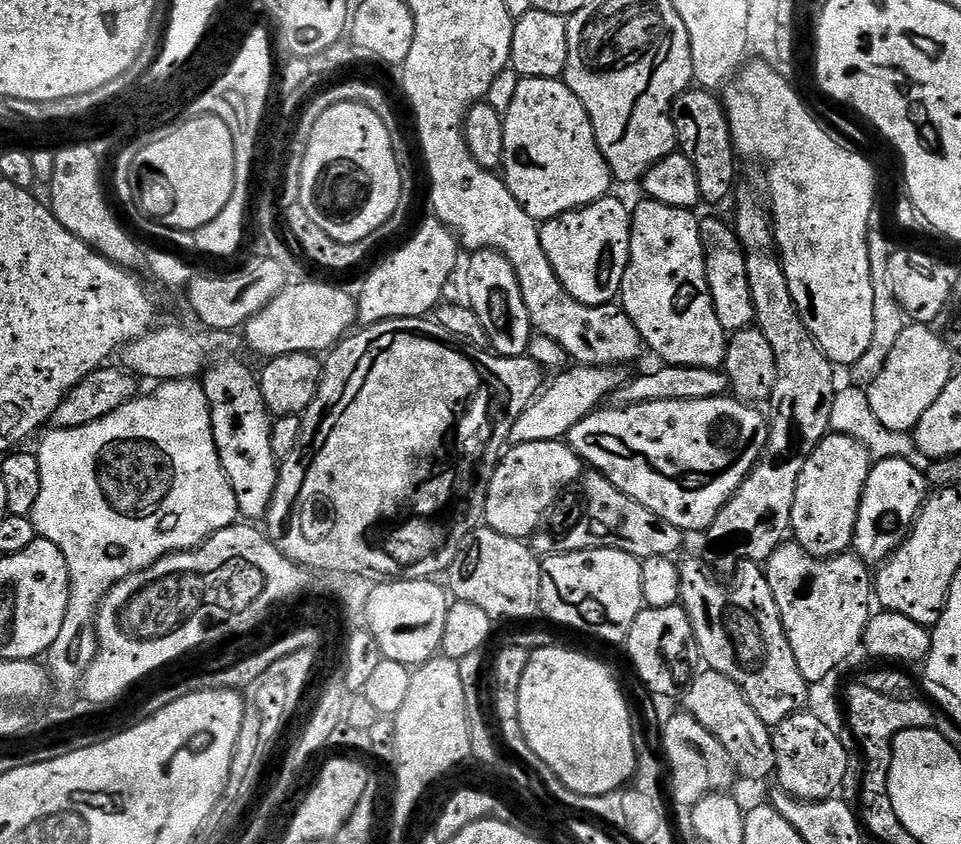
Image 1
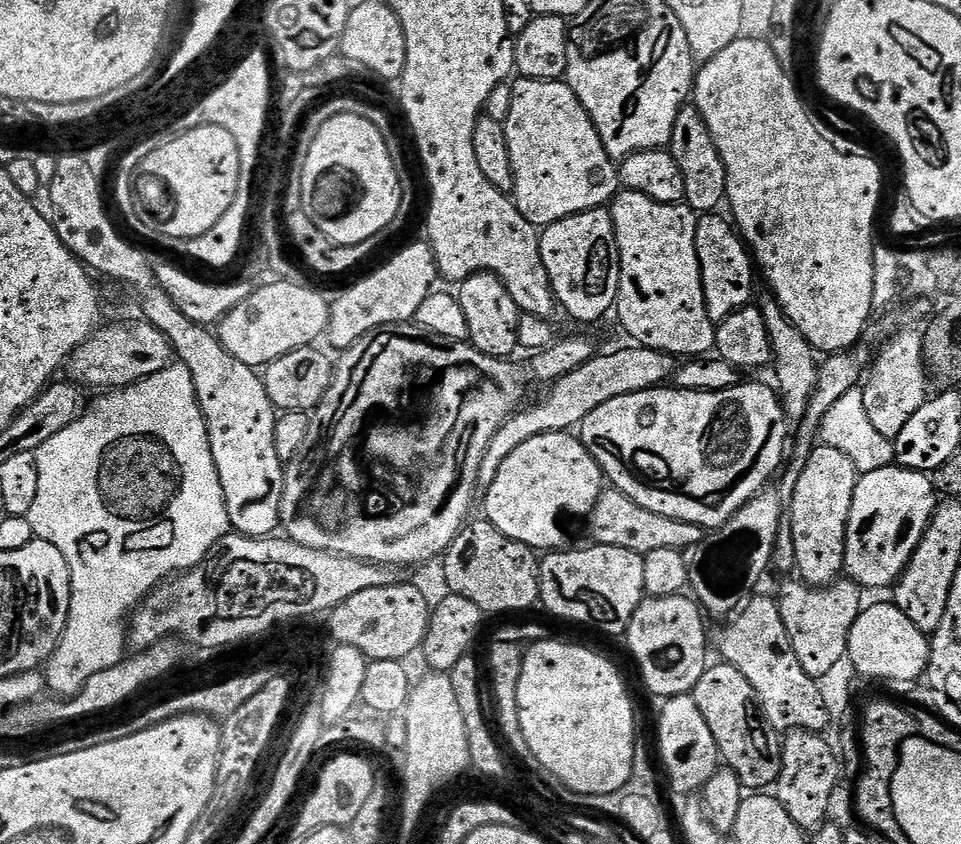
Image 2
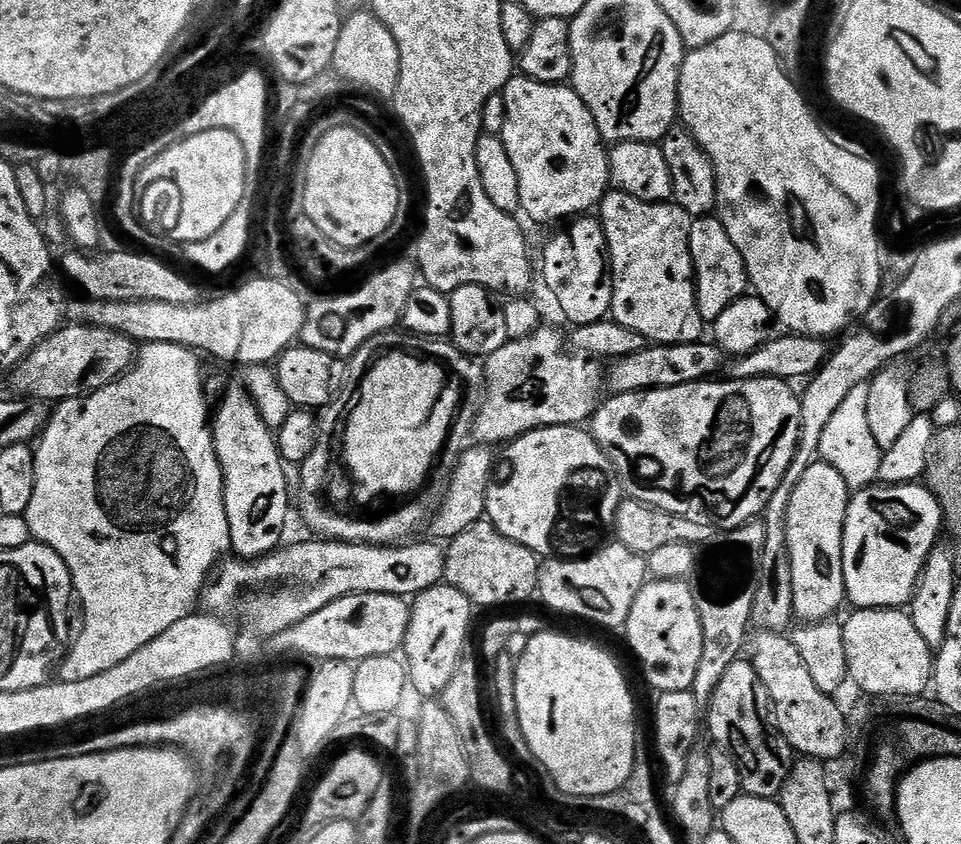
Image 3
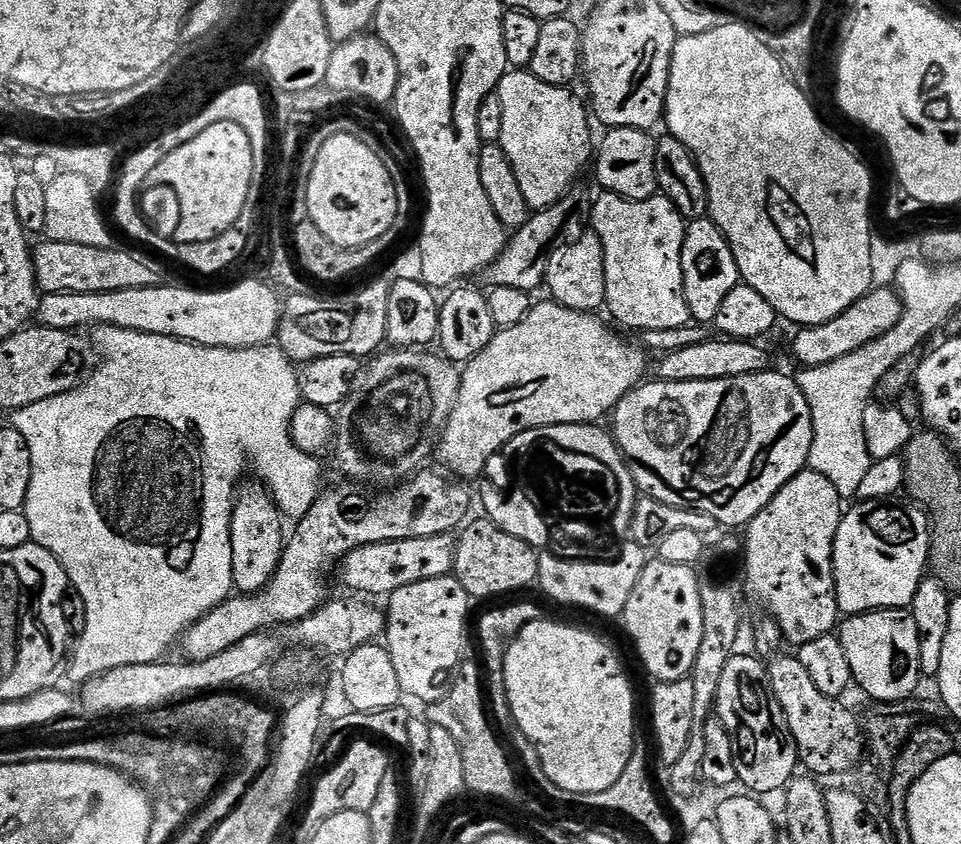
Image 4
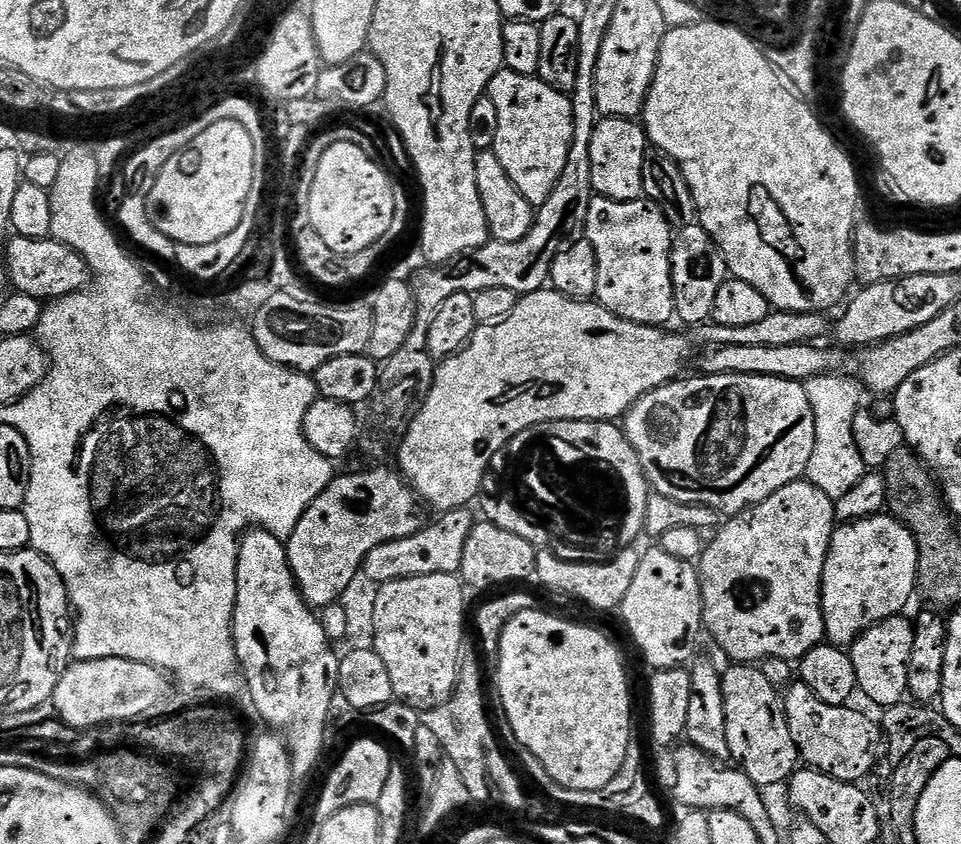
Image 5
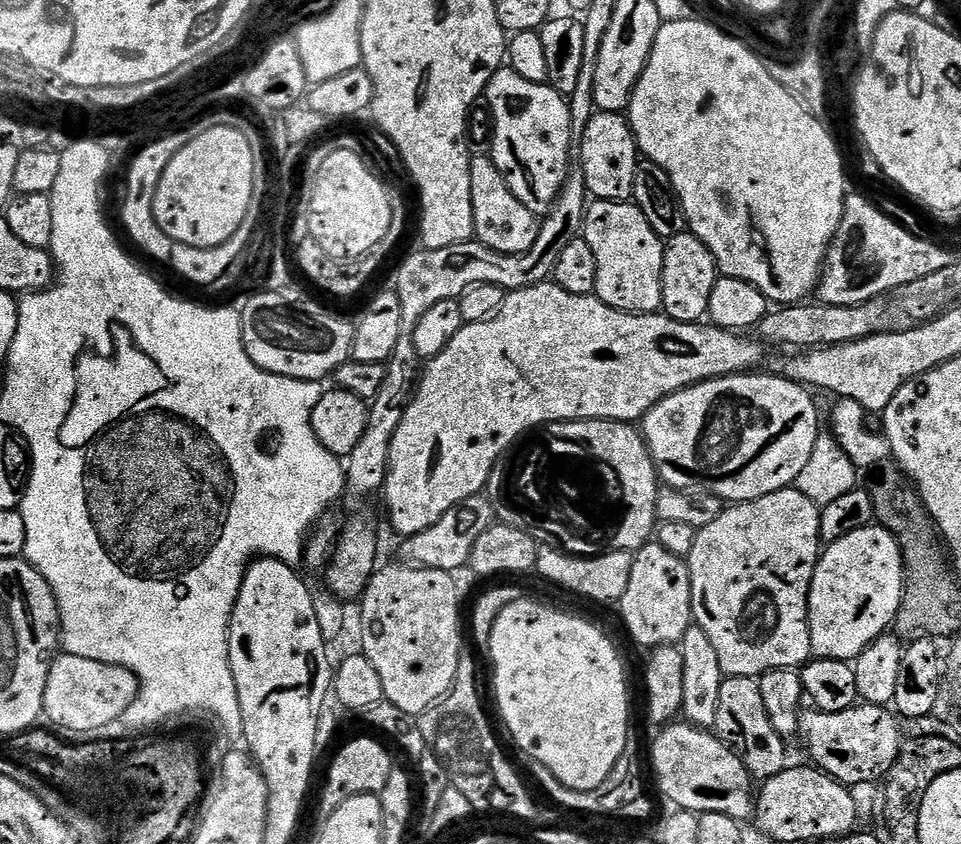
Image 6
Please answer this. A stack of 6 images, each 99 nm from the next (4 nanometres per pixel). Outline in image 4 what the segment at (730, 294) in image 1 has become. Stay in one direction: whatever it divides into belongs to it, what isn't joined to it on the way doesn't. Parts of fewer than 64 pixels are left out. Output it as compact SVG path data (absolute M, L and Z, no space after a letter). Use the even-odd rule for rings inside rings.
M710 218L691 221L685 227L682 242L682 286L689 317L697 325L711 325L726 294L730 294L730 290L734 290L738 283L741 283L738 262L722 230L718 230Z

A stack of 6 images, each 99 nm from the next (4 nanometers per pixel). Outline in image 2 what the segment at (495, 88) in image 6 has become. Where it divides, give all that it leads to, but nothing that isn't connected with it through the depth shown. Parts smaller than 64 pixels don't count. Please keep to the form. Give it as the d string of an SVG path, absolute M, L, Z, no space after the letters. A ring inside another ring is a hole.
M520 78L517 81L512 84L514 102L510 102L510 114L504 121L504 129L506 146L510 146L510 166L514 166L512 192L522 218L543 230L567 216L605 207L621 187L618 164L608 155L606 146L602 146L598 130L582 102L578 102L574 90L564 80Z

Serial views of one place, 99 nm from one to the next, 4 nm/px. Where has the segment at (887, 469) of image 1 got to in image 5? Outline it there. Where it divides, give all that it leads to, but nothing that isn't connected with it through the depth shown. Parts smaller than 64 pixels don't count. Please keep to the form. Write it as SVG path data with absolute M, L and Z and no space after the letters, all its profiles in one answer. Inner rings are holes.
M891 514L871 516L856 520L853 524L840 524L832 534L832 548L828 551L824 567L824 581L820 597L824 615L824 634L827 643L837 646L851 646L859 636L891 616L905 611L912 592L917 591L918 546L912 531L901 520Z

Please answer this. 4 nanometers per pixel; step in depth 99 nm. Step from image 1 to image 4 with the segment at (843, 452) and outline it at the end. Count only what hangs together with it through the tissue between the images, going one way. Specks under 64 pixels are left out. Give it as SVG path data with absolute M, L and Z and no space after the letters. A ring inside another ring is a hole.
M811 470L799 472L793 480L786 482L774 499L746 525L742 536L742 575L744 591L766 609L768 615L777 620L783 639L799 646L814 642L837 631L842 613L836 601L834 582L834 538L842 515L842 501L838 490L822 474Z

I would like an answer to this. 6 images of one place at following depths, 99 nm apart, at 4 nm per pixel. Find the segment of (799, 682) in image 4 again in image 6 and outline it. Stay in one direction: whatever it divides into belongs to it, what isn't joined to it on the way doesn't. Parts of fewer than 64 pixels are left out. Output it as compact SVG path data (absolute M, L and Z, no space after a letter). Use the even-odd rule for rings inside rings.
M857 703L854 708L837 712L807 710L799 713L799 731L804 734L804 744L812 755L811 763L826 775L834 777L840 784L857 786L856 784L872 784L883 781L897 764L902 753L900 746L900 724L895 711L878 704Z

